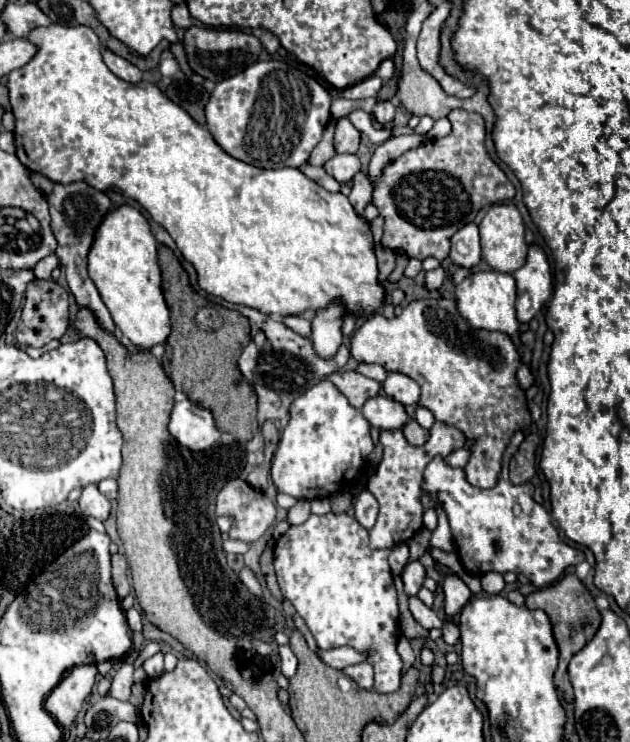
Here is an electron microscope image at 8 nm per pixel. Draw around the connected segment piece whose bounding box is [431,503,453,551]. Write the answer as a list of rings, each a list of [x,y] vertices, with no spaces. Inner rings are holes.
[[[437,503],[435,509],[439,515],[439,523],[437,523],[437,529],[433,531],[431,545],[437,549],[443,549],[443,551],[453,551],[453,541],[451,541],[451,531],[449,531],[449,521],[447,521],[445,509],[441,503]]]

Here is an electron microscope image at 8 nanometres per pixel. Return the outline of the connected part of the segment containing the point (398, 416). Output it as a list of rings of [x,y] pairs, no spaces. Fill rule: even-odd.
[[[373,397],[363,405],[363,415],[377,429],[403,429],[409,421],[405,407],[391,397]]]

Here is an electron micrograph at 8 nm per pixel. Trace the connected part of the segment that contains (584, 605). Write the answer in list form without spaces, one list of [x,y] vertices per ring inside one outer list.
[[[569,573],[563,579],[559,579],[555,585],[533,591],[531,595],[527,595],[525,605],[529,609],[543,609],[553,625],[553,633],[555,633],[555,641],[559,645],[559,667],[555,671],[555,685],[559,691],[563,691],[565,701],[573,701],[573,687],[569,681],[569,673],[567,673],[567,665],[571,661],[571,657],[581,651],[595,635],[595,631],[601,625],[601,615],[599,609],[591,597],[591,593],[585,589],[585,585],[577,579],[577,575]]]

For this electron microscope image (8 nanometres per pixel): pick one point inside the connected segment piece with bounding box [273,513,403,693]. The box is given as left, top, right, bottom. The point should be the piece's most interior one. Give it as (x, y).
(344, 591)

